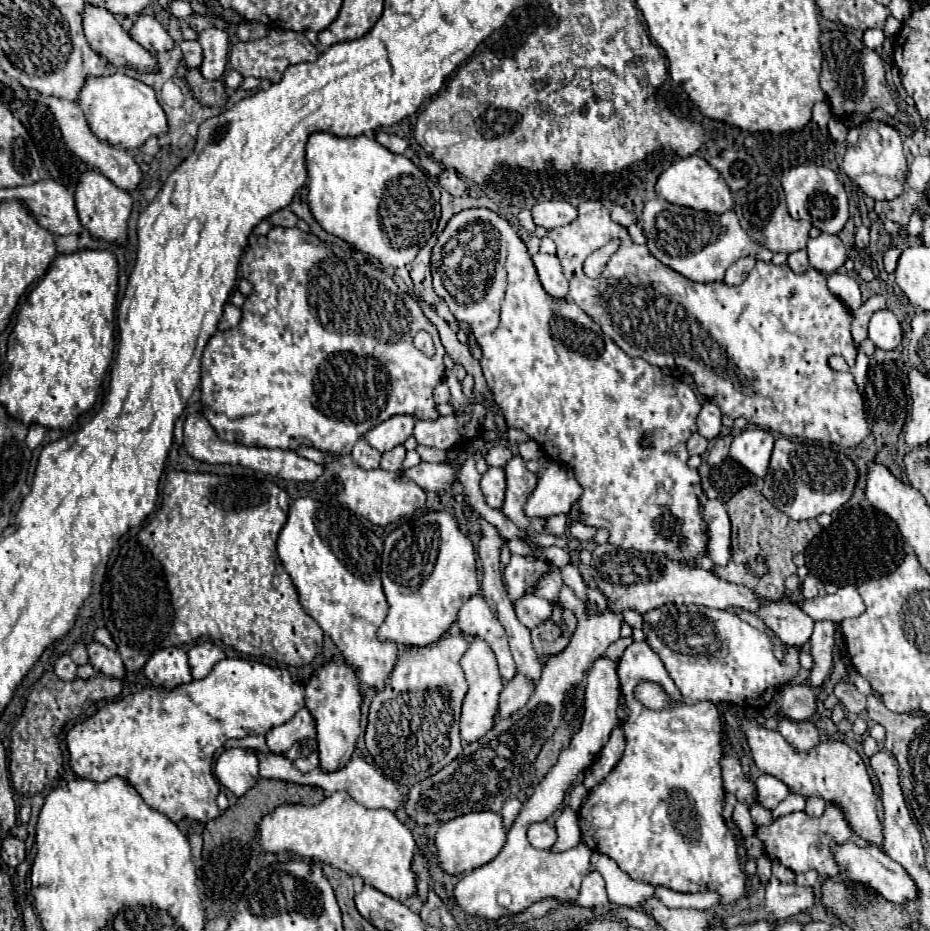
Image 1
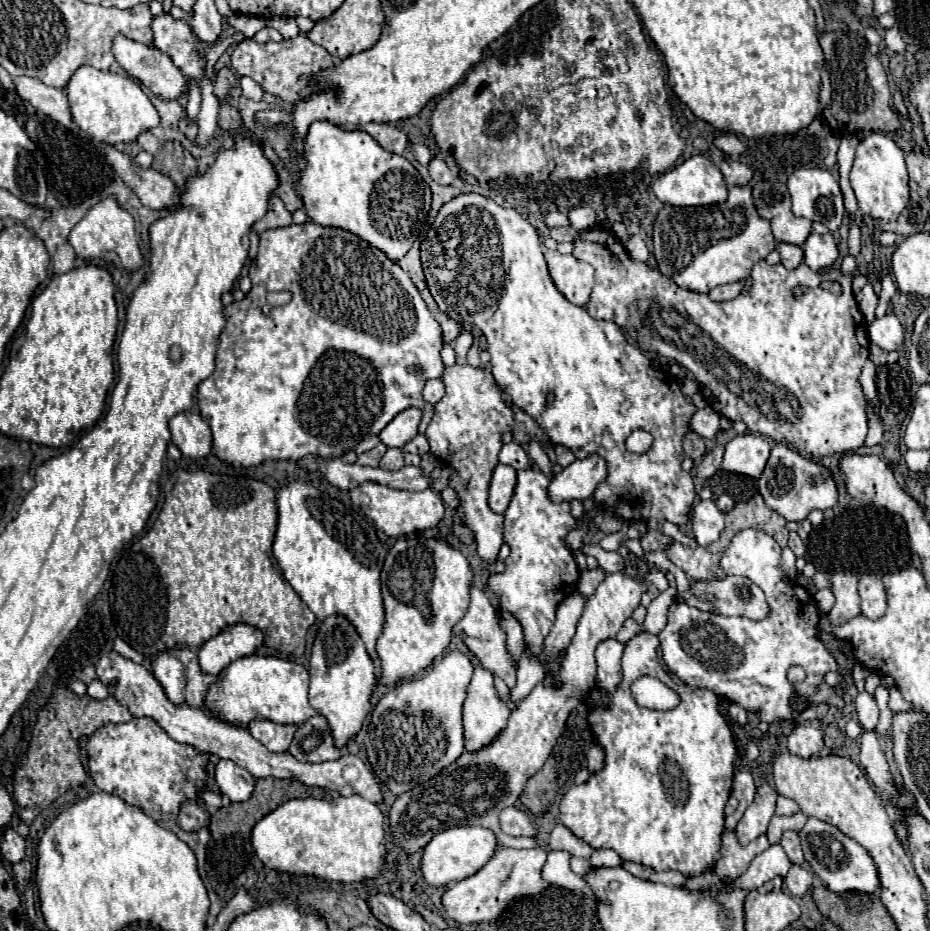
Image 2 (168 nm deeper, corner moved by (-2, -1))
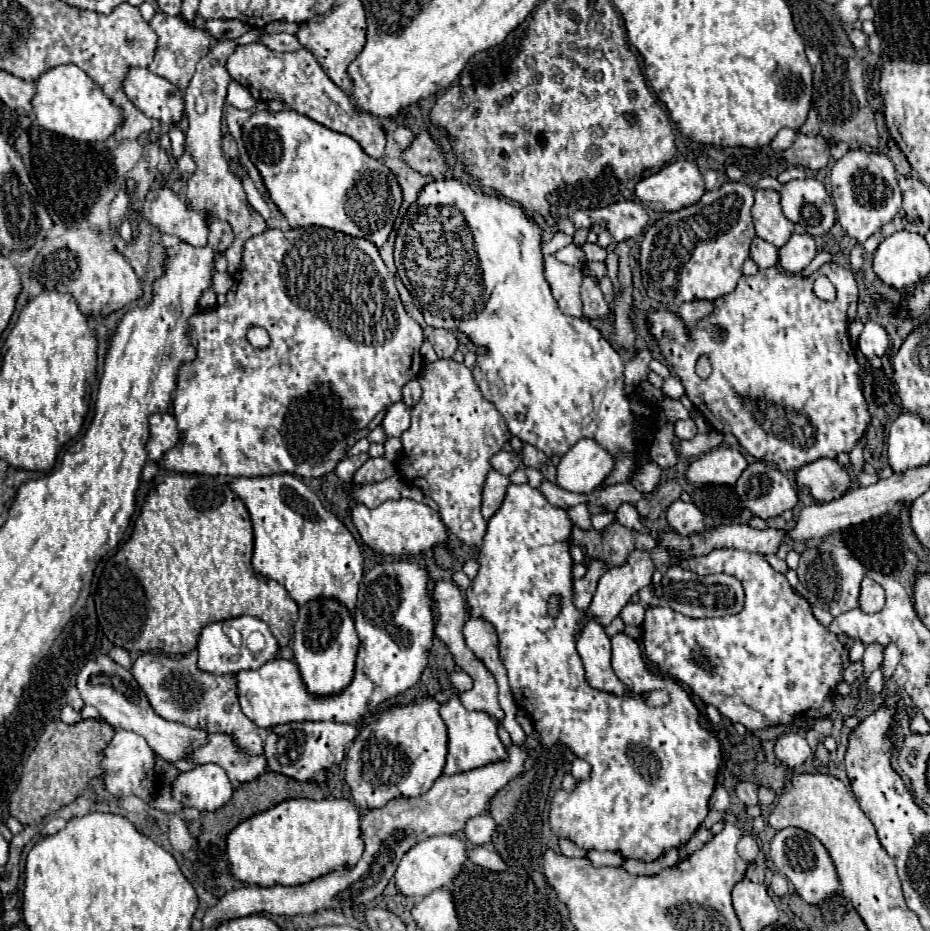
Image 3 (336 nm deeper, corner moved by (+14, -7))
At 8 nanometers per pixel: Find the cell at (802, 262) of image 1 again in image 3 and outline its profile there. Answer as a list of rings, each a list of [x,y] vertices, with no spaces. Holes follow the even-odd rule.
[[[754,238],[750,248],[750,258],[758,264],[758,268],[770,268],[778,264],[778,248],[764,242],[762,238]]]

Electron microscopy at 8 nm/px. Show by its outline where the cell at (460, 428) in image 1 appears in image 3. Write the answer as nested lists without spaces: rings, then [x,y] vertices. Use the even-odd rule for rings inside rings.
[[[452,358],[436,360],[420,370],[418,380],[422,384],[422,398],[412,408],[410,428],[400,436],[404,448],[396,468],[404,480],[408,478],[408,482],[440,506],[442,522],[462,544],[480,548],[488,528],[480,514],[482,486],[492,468],[492,454],[496,454],[512,434],[496,406],[480,394],[472,372],[464,364]]]

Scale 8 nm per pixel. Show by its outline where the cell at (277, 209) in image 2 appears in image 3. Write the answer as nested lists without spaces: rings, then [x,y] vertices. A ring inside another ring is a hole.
[[[220,40],[196,66],[196,74],[190,80],[188,88],[184,90],[184,104],[186,104],[186,114],[190,120],[190,126],[186,130],[186,148],[192,154],[194,162],[196,162],[196,172],[192,174],[192,178],[188,180],[188,188],[186,188],[186,196],[190,200],[190,208],[192,210],[208,210],[212,216],[230,222],[232,230],[234,230],[234,242],[228,248],[228,274],[234,274],[240,264],[238,264],[238,250],[242,248],[242,244],[256,236],[262,234],[264,230],[268,230],[266,220],[252,210],[252,206],[246,200],[242,182],[228,170],[228,164],[224,160],[222,148],[220,148],[220,118],[222,118],[222,106],[226,100],[226,90],[230,84],[230,74],[224,68],[226,58],[236,50],[236,44],[232,40]]]

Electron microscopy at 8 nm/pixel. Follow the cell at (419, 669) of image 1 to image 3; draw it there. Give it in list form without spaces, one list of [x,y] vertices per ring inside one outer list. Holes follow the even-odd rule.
[[[422,696],[410,704],[392,704],[380,708],[380,718],[366,722],[358,736],[354,738],[352,748],[346,754],[346,782],[352,788],[354,802],[360,808],[382,808],[388,800],[420,796],[432,786],[432,782],[442,774],[448,754],[448,730],[444,720],[438,714],[440,704],[432,696]]]

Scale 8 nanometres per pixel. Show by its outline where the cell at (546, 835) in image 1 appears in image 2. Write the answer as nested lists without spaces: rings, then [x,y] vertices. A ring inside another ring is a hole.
[[[510,806],[504,808],[498,816],[500,820],[500,830],[510,836],[534,836],[534,824],[532,824],[532,814],[524,812],[522,806]]]

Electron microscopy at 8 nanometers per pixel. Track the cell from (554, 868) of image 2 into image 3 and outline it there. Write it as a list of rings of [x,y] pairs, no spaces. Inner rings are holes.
[[[478,846],[474,850],[468,850],[468,858],[476,864],[476,866],[484,866],[488,870],[504,870],[504,860],[496,854],[496,850],[492,848],[484,848]]]

